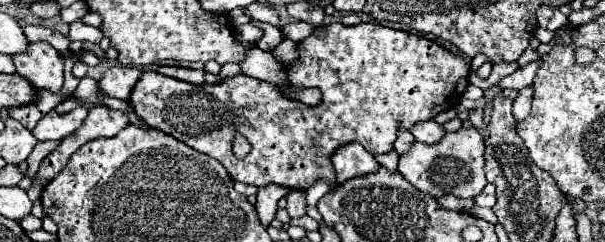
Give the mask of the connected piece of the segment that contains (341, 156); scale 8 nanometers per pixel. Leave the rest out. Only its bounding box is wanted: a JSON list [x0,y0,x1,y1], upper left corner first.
[333,144,377,184]

